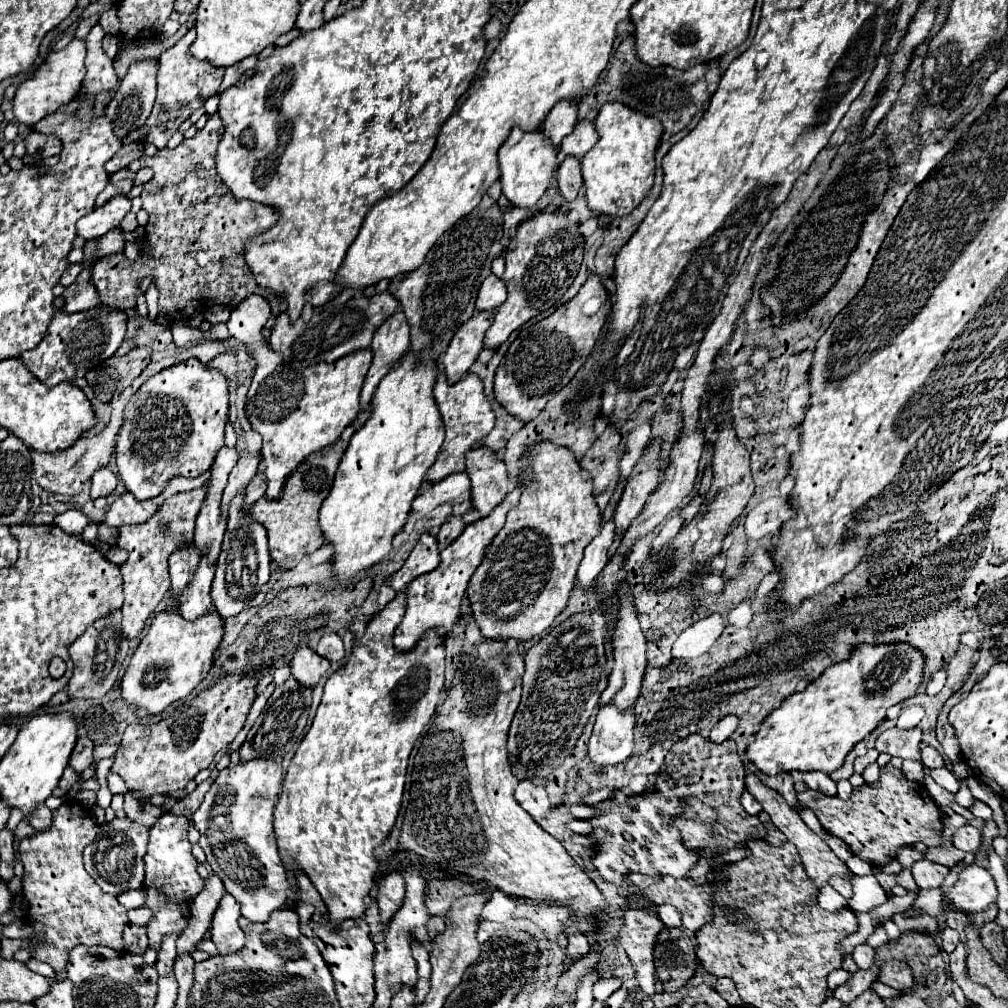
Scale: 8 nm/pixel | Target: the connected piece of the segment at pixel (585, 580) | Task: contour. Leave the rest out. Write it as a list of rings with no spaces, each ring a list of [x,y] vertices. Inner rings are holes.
[[[611,520],[611,522],[603,524],[599,536],[587,546],[585,556],[577,570],[577,584],[583,592],[591,592],[595,588],[597,576],[601,574],[601,570],[607,564],[607,550],[613,544],[613,538],[615,538],[615,526]]]

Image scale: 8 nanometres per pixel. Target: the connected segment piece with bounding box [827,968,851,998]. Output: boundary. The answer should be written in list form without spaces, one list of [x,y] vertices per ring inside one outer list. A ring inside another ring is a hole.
[[[843,968],[833,970],[833,972],[829,974],[829,988],[827,988],[827,996],[829,996],[829,998],[833,998],[833,990],[835,990],[839,984],[847,982],[847,978],[849,978],[849,976],[851,976],[851,974],[849,974],[849,972],[845,972]]]

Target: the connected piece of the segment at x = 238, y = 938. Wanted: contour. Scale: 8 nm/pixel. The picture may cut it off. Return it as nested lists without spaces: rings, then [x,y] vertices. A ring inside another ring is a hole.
[[[225,892],[211,924],[211,940],[215,942],[219,954],[231,954],[243,948],[245,934],[237,924],[239,916],[241,916],[239,904],[231,894]]]

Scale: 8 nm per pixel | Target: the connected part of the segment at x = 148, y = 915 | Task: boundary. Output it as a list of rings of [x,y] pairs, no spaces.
[[[147,906],[129,910],[129,922],[135,924],[135,926],[147,926],[151,918],[153,918],[153,910],[149,910]]]

